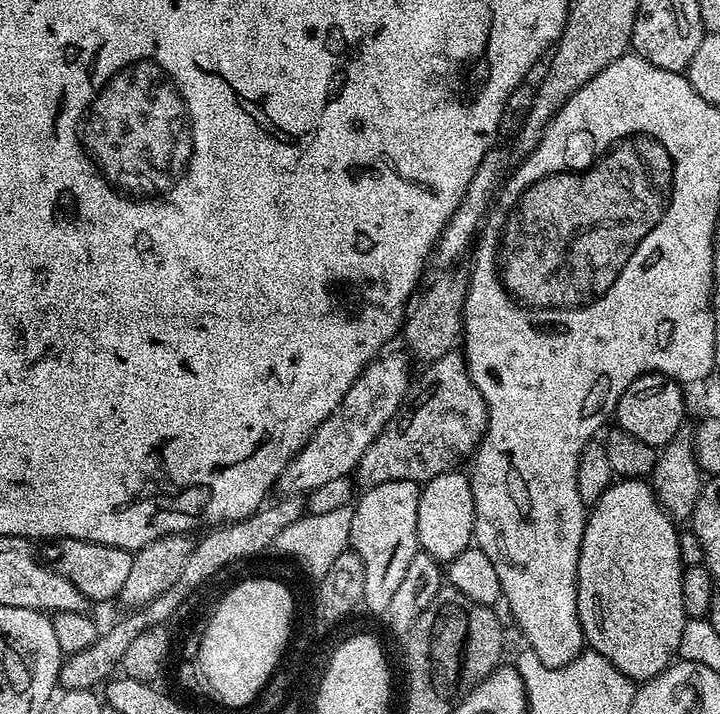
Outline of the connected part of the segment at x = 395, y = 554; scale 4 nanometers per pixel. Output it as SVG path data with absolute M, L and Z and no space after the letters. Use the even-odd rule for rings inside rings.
M387 480L367 489L364 497L355 501L350 522L348 543L351 551L362 558L366 566L366 590L363 607L372 612L387 613L390 598L394 598L406 569L418 551L418 502L421 485L412 480Z

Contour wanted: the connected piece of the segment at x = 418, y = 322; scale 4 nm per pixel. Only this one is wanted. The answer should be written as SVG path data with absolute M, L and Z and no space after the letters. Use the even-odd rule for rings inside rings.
M453 266L439 273L440 277L429 286L424 293L411 305L402 329L402 340L408 343L407 351L413 357L431 362L442 358L442 354L453 351L457 347L464 331L464 307L468 293L469 269ZM417 303L417 304L416 304ZM412 352L413 353L412 353Z

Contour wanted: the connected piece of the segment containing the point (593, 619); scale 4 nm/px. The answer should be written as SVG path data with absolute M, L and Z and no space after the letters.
M620 478L608 487L602 494L602 498L596 504L591 505L586 516L584 526L584 537L580 547L578 558L578 574L576 575L576 589L578 590L578 618L584 631L584 638L587 647L593 652L602 654L621 672L630 677L633 682L647 682L653 680L659 672L664 672L668 665L673 663L674 657L679 650L679 643L682 639L682 630L686 617L682 606L682 574L684 568L680 562L680 532L674 520L659 503L651 483L640 478Z

